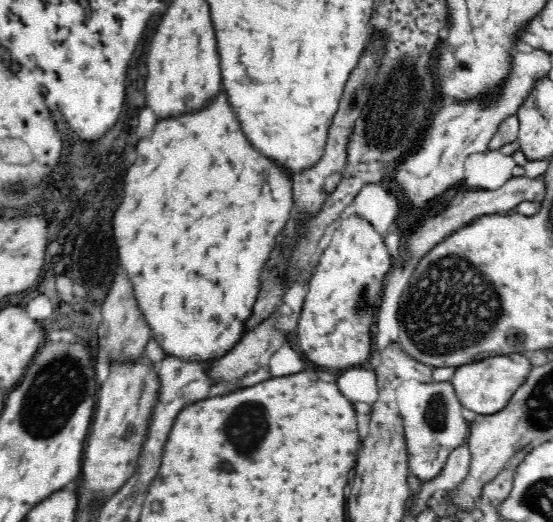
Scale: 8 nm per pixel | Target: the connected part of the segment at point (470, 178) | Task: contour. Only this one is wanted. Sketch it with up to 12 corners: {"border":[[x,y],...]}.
{"border":[[471,153],[464,179],[473,190],[495,191],[513,177],[513,156]]}

